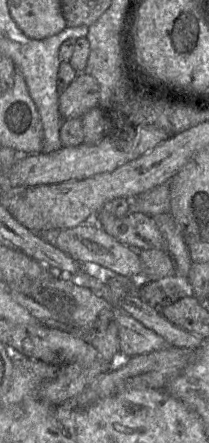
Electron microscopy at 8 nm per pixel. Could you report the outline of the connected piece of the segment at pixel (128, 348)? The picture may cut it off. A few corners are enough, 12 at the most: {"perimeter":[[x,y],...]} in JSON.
{"perimeter":[[121,309],[114,315],[122,356],[170,346]]}

